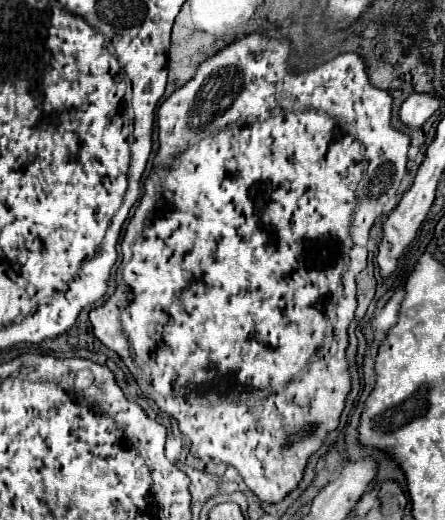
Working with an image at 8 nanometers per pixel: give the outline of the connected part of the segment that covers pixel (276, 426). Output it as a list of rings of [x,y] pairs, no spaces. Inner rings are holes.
[[[252,32],[252,34],[246,34],[244,38],[240,40],[234,40],[232,44],[224,46],[222,50],[218,50],[214,56],[210,56],[208,60],[204,60],[196,74],[182,86],[178,88],[170,98],[166,98],[166,102],[160,104],[158,108],[158,142],[160,142],[160,148],[156,152],[156,158],[154,158],[154,168],[144,184],[144,200],[140,202],[140,206],[134,210],[134,216],[132,220],[128,222],[126,226],[126,234],[124,234],[124,240],[122,240],[122,272],[118,274],[118,286],[114,290],[114,294],[100,306],[100,308],[94,308],[90,310],[90,322],[92,322],[92,328],[94,328],[94,336],[110,350],[114,350],[122,362],[128,366],[128,370],[132,372],[134,380],[138,382],[142,394],[150,400],[156,402],[156,406],[178,420],[178,426],[180,426],[180,432],[190,440],[190,454],[192,456],[198,456],[198,458],[216,458],[219,460],[219,471],[225,472],[225,465],[232,464],[240,476],[244,478],[246,486],[262,500],[262,502],[274,502],[278,504],[282,498],[286,498],[288,492],[292,492],[300,482],[302,482],[302,476],[304,476],[304,470],[308,466],[308,460],[312,458],[314,452],[318,452],[326,440],[326,436],[338,428],[338,420],[340,420],[340,414],[344,410],[344,402],[346,402],[346,396],[350,394],[350,372],[348,372],[348,360],[346,360],[346,346],[348,346],[348,336],[346,336],[346,328],[350,326],[352,318],[354,318],[354,310],[356,310],[356,276],[366,268],[366,258],[368,258],[368,230],[372,228],[374,224],[374,218],[382,212],[382,198],[376,198],[376,186],[378,186],[378,180],[380,180],[380,194],[386,194],[386,192],[396,192],[396,186],[398,180],[404,178],[404,174],[408,172],[406,164],[408,164],[408,148],[410,148],[410,136],[406,132],[400,132],[398,128],[392,126],[392,96],[388,94],[388,90],[382,90],[382,88],[376,88],[368,74],[366,74],[366,64],[364,60],[356,54],[356,52],[346,52],[346,54],[340,54],[324,64],[318,64],[306,72],[298,72],[298,70],[292,70],[292,66],[288,64],[288,60],[292,58],[292,44],[290,40],[286,38],[268,38],[264,34],[258,34],[258,32]],[[154,176],[160,176],[162,180],[156,184],[154,182]],[[346,242],[354,242],[354,250],[350,250],[350,254],[346,254],[346,262],[342,260],[342,246]]]

